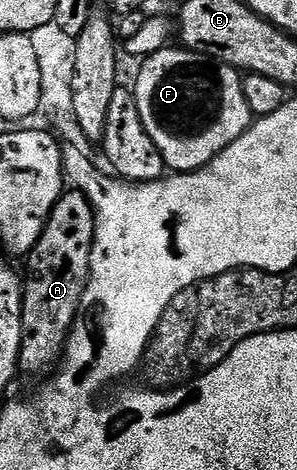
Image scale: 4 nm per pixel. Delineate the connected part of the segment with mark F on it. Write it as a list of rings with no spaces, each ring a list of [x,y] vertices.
[[[181,46],[164,47],[143,59],[143,70],[132,91],[144,122],[144,130],[148,130],[148,138],[156,142],[156,150],[160,150],[167,169],[179,173],[203,168],[250,128],[252,117],[248,98],[244,98],[242,78],[243,73],[230,64],[222,64],[211,56],[191,52]]]

